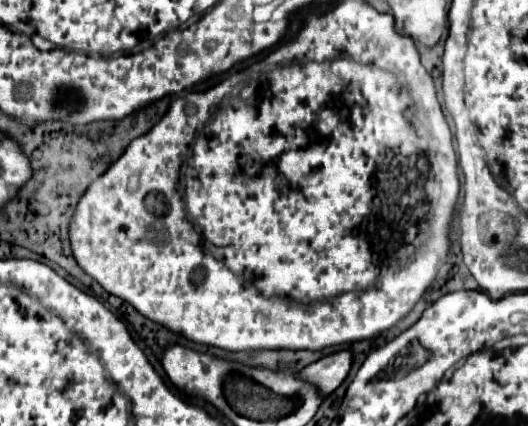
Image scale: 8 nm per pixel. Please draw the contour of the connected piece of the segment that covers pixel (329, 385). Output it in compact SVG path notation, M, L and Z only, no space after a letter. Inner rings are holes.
M340 350L306 366L302 370L302 376L314 382L320 390L324 390L324 394L330 394L344 382L344 378L350 372L350 366L352 366L352 352Z

